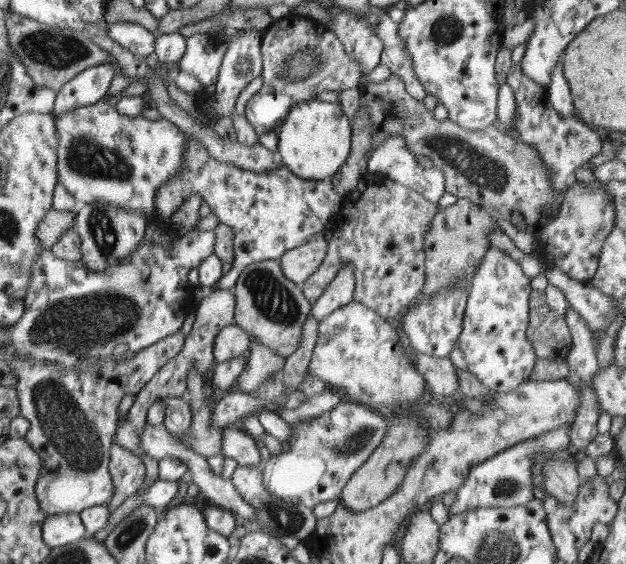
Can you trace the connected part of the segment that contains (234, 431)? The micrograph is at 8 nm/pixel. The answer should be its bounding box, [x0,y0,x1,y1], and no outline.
[220,426,260,467]

